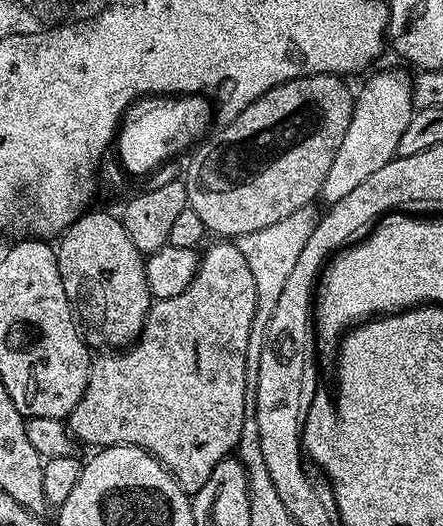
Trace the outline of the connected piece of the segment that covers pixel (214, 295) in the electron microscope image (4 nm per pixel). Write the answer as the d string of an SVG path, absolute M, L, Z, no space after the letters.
M223 239L218 242L220 245L206 246L207 254L202 254L199 270L197 275L193 279L193 283L189 283L189 287L185 287L185 291L181 291L181 295L173 295L173 299L165 299L164 301L155 301L152 304L151 309L147 313L147 318L143 324L143 330L139 332L139 337L130 347L124 348L122 351L103 351L92 360L91 374L89 375L89 383L85 387L85 395L81 395L81 403L77 403L77 407L71 412L69 418L69 428L76 440L76 442L82 443L83 441L87 445L95 445L94 447L106 447L109 445L136 445L141 447L146 453L152 453L154 457L160 461L170 473L175 477L175 482L181 486L182 489L189 495L195 494L197 491L201 491L201 487L205 487L205 483L209 479L209 475L213 475L213 467L217 467L217 463L224 461L226 457L232 456L236 452L236 445L238 443L239 436L241 435L242 423L249 416L249 388L247 386L247 380L245 379L245 347L249 347L249 327L253 327L253 311L255 310L255 304L257 303L257 287L253 287L253 274L249 272L249 263L245 263L245 255L241 255L238 244L232 243L230 240Z

